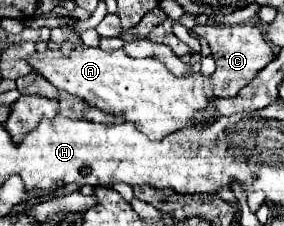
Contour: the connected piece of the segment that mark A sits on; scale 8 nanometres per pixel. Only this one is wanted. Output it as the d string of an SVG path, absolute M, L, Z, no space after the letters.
M100 47L82 51L74 49L68 55L46 49L44 53L30 55L28 63L56 89L72 93L84 99L88 105L94 105L106 113L124 115L126 121L138 125L138 129L150 139L164 139L188 127L202 129L214 121L212 117L204 121L196 121L194 117L196 113L204 113L208 105L216 101L212 77L200 71L188 77L174 77L158 57L134 59L124 49L108 53Z

